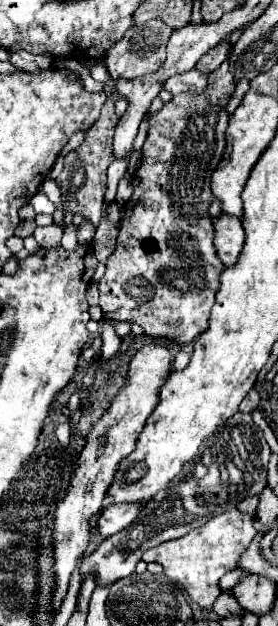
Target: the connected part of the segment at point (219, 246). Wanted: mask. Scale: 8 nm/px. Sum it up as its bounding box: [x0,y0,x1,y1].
[214,213,244,267]

